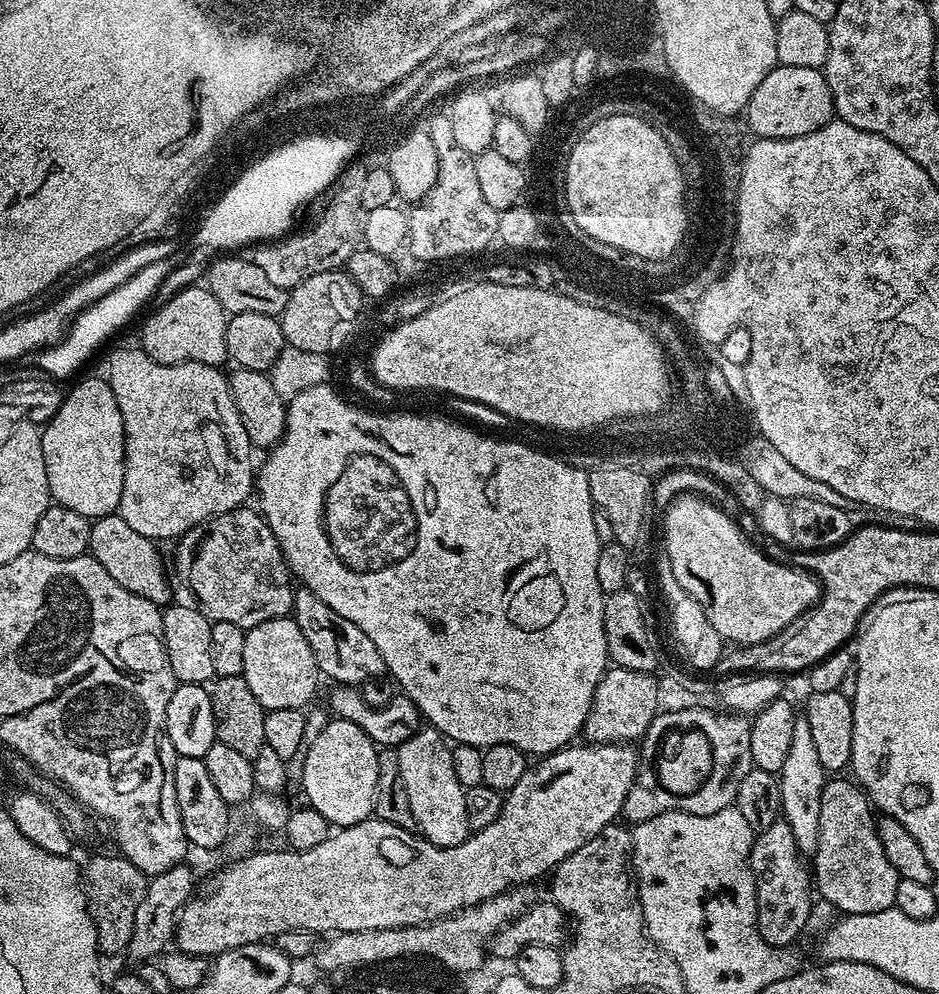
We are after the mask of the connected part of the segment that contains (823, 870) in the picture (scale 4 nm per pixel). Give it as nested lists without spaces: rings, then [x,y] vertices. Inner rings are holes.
[[[832,778],[825,783],[822,790],[822,815],[818,817],[818,846],[814,863],[814,888],[819,899],[824,904],[835,906],[837,913],[849,916],[861,916],[862,914],[874,914],[881,912],[894,905],[894,894],[898,890],[900,876],[890,866],[886,859],[886,853],[882,851],[882,842],[878,842],[876,833],[876,821],[874,819],[874,808],[870,803],[864,789],[851,779]]]

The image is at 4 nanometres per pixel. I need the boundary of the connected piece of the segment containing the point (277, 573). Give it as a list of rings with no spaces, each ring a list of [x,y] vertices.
[[[241,506],[212,516],[202,524],[195,524],[189,532],[179,537],[175,545],[176,568],[188,583],[189,590],[196,595],[195,603],[200,613],[213,622],[234,622],[234,626],[245,630],[262,622],[287,617],[293,611],[294,593],[294,577],[280,552],[276,536],[263,515],[255,507],[248,507]]]

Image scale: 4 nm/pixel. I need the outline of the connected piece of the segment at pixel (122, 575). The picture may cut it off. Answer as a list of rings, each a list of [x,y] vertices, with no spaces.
[[[119,514],[101,516],[92,520],[90,542],[88,543],[90,555],[98,562],[102,562],[106,574],[110,574],[110,578],[114,578],[114,582],[118,582],[118,586],[126,586],[126,590],[130,590],[130,594],[138,594],[150,602],[164,606],[173,599],[172,588],[168,585],[168,572],[164,569],[164,560],[156,548],[159,548],[157,541],[146,538],[142,534],[138,534],[138,530],[126,526],[126,522]]]

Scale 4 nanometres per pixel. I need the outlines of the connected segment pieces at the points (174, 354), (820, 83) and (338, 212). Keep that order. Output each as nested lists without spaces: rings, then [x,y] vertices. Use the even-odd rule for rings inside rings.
[[[193,286],[179,289],[184,295],[184,304],[176,304],[176,314],[162,314],[162,328],[139,329],[139,347],[148,355],[154,354],[152,359],[159,364],[181,364],[182,362],[202,362],[203,364],[223,365],[228,360],[226,350],[226,326],[228,325],[229,313],[224,311],[222,302],[210,294],[207,286]]]
[[[780,64],[772,68],[770,74],[766,74],[766,78],[762,78],[762,82],[758,82],[758,90],[754,90],[746,109],[746,123],[749,133],[762,140],[802,138],[802,134],[810,134],[814,130],[826,126],[833,119],[832,95],[823,71],[819,68],[807,68],[806,66]]]
[[[360,162],[351,163],[340,173],[344,177],[344,184],[340,184],[340,196],[332,200],[332,208],[328,208],[328,216],[320,220],[320,228],[316,228],[316,232],[304,228],[283,238],[259,243],[251,249],[250,259],[270,277],[274,286],[291,290],[314,274],[335,272],[347,265],[349,258],[364,243],[368,212],[362,206],[362,189],[367,173],[368,168]]]

